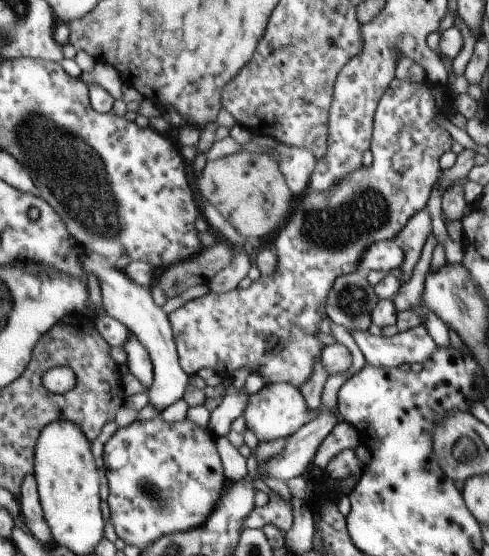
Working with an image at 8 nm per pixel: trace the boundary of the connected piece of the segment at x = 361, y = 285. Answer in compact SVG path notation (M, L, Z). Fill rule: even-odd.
M345 273L339 275L328 290L325 299L325 314L336 325L342 325L348 332L350 330L366 330L371 323L370 312L378 300L380 299L373 292L373 286L366 282L362 273Z

